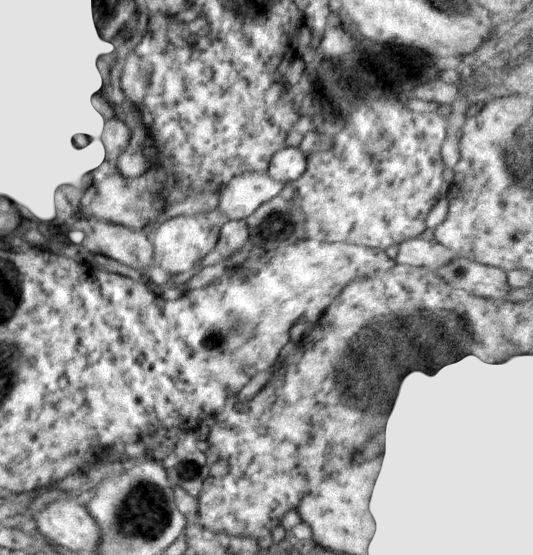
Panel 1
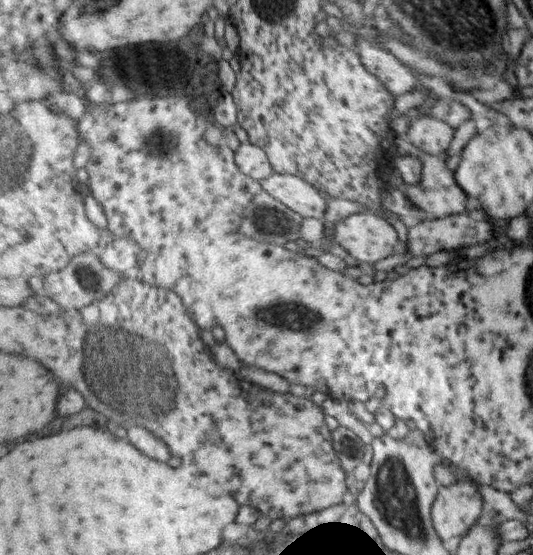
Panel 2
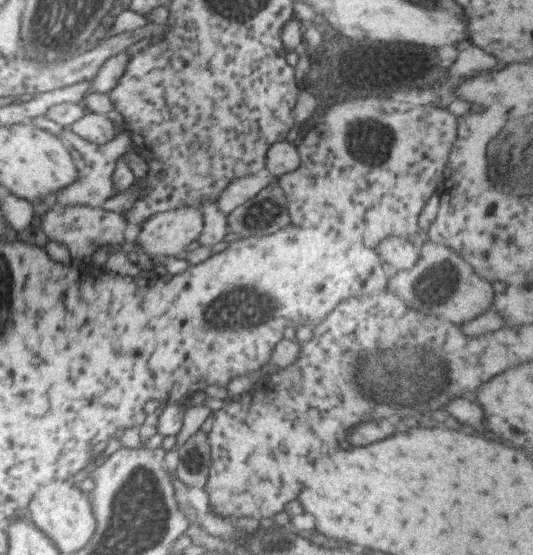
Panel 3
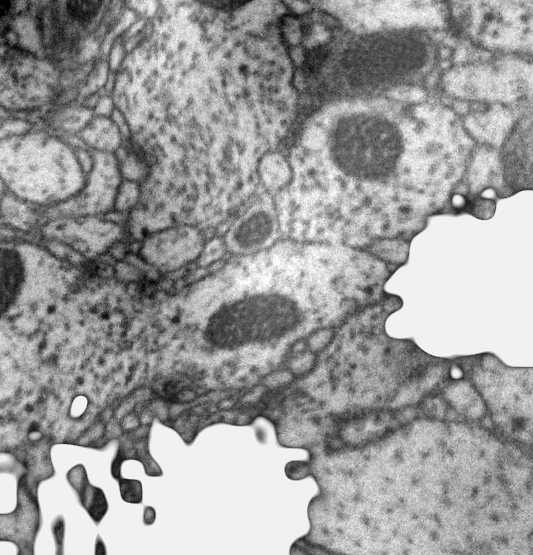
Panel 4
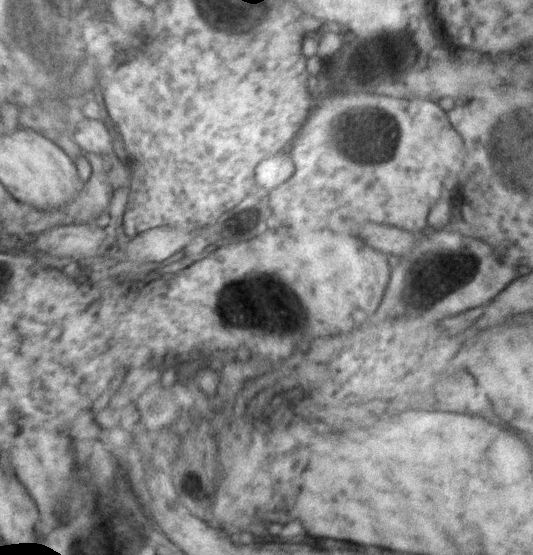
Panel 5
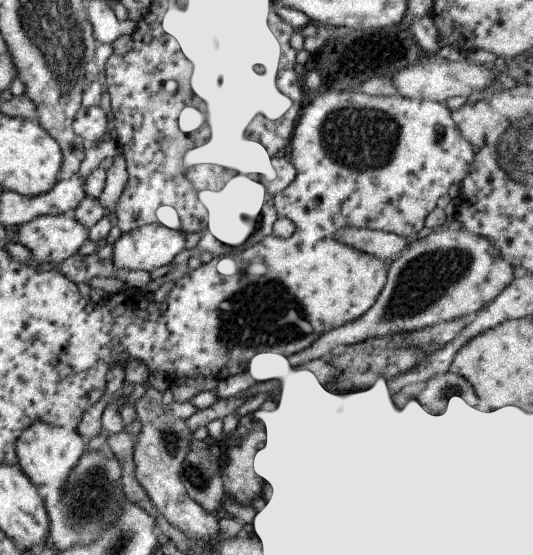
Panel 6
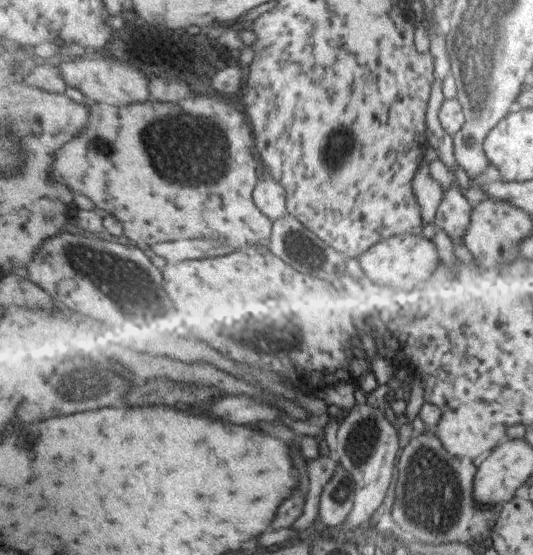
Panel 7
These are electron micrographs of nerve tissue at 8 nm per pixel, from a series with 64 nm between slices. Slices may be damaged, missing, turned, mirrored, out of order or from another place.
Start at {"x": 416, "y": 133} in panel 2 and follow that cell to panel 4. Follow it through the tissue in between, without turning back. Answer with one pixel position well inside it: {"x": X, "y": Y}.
{"x": 102, "y": 134}

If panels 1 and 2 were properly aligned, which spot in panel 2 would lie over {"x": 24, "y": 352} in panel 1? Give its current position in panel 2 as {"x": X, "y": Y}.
{"x": 515, "y": 354}

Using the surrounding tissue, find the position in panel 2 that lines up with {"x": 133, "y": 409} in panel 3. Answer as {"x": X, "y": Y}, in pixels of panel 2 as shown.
{"x": 397, "y": 394}

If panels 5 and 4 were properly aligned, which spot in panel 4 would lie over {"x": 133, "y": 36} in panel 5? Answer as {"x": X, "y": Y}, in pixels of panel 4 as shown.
{"x": 137, "y": 21}

